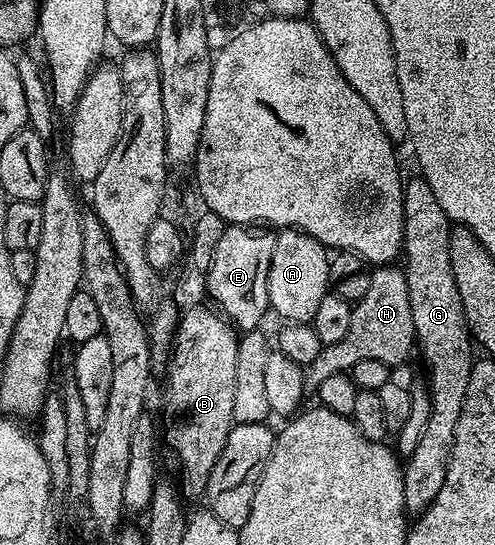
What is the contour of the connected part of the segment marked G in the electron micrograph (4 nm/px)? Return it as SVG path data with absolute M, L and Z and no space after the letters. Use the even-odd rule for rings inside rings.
M419 175L404 181L403 261L415 344L418 346L418 357L420 353L424 360L424 373L428 376L426 392L430 401L426 429L418 439L418 447L402 465L404 508L409 514L419 515L434 503L438 491L442 491L442 483L446 483L446 467L454 447L454 431L458 431L458 419L462 415L462 403L466 399L466 387L470 383L474 360L474 341L470 336L468 320L464 317L462 295L458 295L458 283L454 283L454 271L450 267L450 222L438 199L434 199L430 183Z

